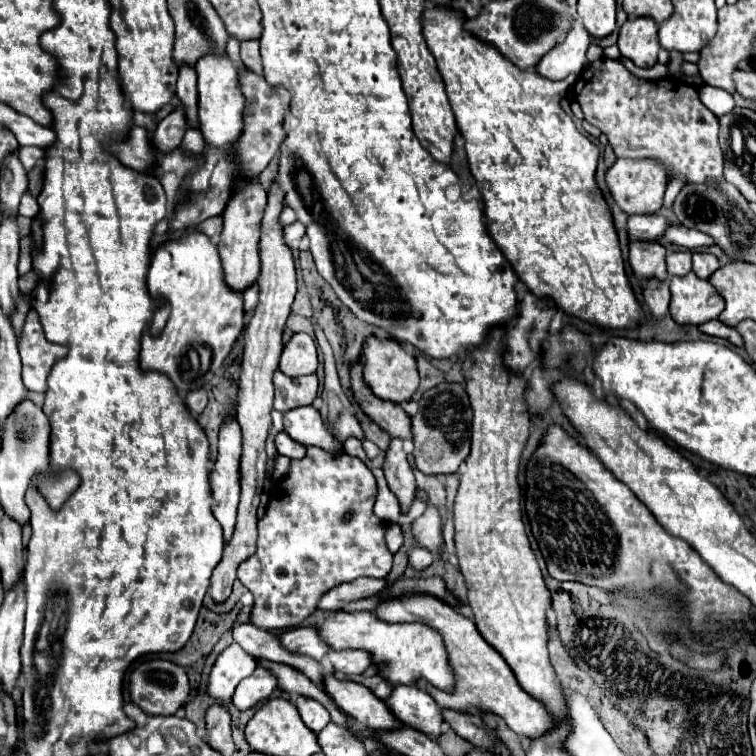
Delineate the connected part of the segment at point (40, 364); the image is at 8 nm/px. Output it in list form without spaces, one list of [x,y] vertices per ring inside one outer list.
[[[34,308],[28,310],[22,334],[18,336],[18,350],[22,356],[22,382],[28,390],[46,392],[46,378],[56,360],[68,354],[62,344],[52,344],[44,338],[42,324]]]

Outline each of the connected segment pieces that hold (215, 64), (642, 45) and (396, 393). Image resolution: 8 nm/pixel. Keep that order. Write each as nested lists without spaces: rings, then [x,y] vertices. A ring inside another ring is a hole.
[[[204,56],[196,64],[198,74],[198,116],[202,122],[202,134],[208,144],[224,148],[238,140],[242,134],[242,108],[244,100],[238,90],[238,72],[226,56]]]
[[[652,18],[626,20],[618,34],[618,48],[624,58],[632,60],[638,68],[650,68],[656,64],[658,26]]]
[[[370,336],[364,342],[362,362],[364,362],[364,380],[378,398],[400,404],[404,400],[410,400],[412,394],[416,392],[418,388],[416,360],[396,340],[380,340],[376,336]]]

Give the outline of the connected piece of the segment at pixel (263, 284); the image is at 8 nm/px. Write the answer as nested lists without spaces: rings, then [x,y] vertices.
[[[274,180],[272,188],[268,190],[268,206],[262,218],[262,236],[260,236],[260,258],[262,270],[258,276],[260,298],[254,310],[254,316],[244,328],[244,354],[242,354],[242,376],[240,376],[240,394],[238,394],[238,424],[242,428],[242,496],[238,504],[238,520],[236,530],[230,544],[224,548],[224,556],[216,566],[212,580],[210,580],[210,596],[216,604],[224,602],[236,580],[238,566],[256,552],[256,510],[260,504],[260,494],[264,488],[264,470],[266,470],[266,436],[268,428],[272,426],[272,400],[274,400],[274,386],[272,374],[278,368],[280,352],[282,352],[282,330],[286,318],[290,314],[294,296],[296,296],[296,268],[292,250],[284,240],[284,226],[280,222],[280,212],[284,208],[284,190]]]

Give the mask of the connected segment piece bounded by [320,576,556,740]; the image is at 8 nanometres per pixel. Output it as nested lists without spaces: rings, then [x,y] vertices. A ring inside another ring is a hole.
[[[402,576],[392,586],[386,586],[386,580],[376,580],[376,578],[354,580],[350,584],[340,584],[338,588],[332,588],[330,592],[326,592],[326,596],[322,596],[322,600],[320,600],[320,610],[334,612],[352,600],[370,598],[370,596],[392,598],[392,600],[382,600],[376,608],[376,614],[382,620],[386,620],[386,622],[422,622],[422,624],[436,628],[442,634],[452,668],[454,668],[456,690],[454,690],[454,694],[446,694],[446,692],[438,692],[436,688],[430,688],[428,684],[422,684],[422,688],[428,690],[428,694],[436,700],[436,704],[440,708],[450,708],[456,712],[468,712],[468,708],[476,708],[480,712],[492,712],[492,714],[500,716],[512,732],[516,732],[518,736],[524,736],[528,740],[540,738],[556,726],[556,720],[546,710],[546,706],[540,700],[536,700],[534,696],[530,696],[528,692],[524,692],[522,686],[518,686],[518,680],[516,680],[514,672],[510,670],[510,666],[506,664],[506,660],[490,644],[486,644],[486,640],[480,636],[476,624],[472,624],[470,618],[466,618],[454,610],[454,608],[462,606],[462,602],[456,600],[446,590],[446,584],[440,576],[432,576],[432,578]],[[446,602],[452,604],[454,608],[448,606]]]

